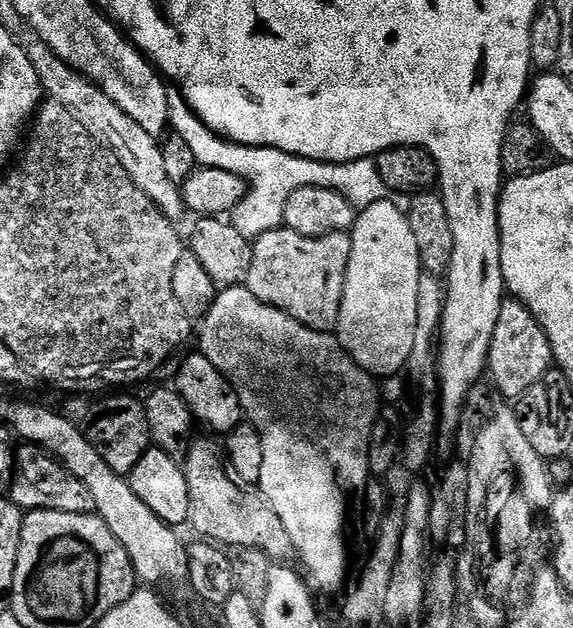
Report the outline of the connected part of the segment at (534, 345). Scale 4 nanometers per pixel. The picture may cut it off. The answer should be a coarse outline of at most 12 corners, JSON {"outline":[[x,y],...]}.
{"outline":[[505,299],[487,375],[508,402],[547,372],[554,353],[527,305]]}

